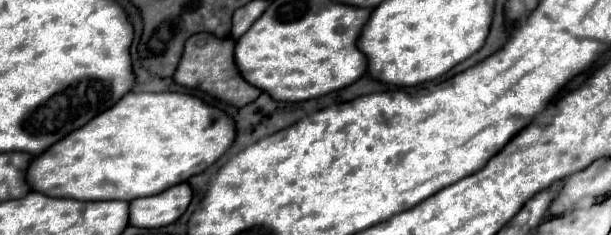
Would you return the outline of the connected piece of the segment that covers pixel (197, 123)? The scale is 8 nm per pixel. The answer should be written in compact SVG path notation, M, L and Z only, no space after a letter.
M132 92L122 96L110 110L98 114L98 118L92 118L86 126L70 132L46 152L38 154L26 170L26 182L34 192L42 192L52 198L130 202L140 196L158 194L170 186L186 182L198 172L204 172L232 146L232 140L234 122L222 110L204 104L196 96L178 92Z

